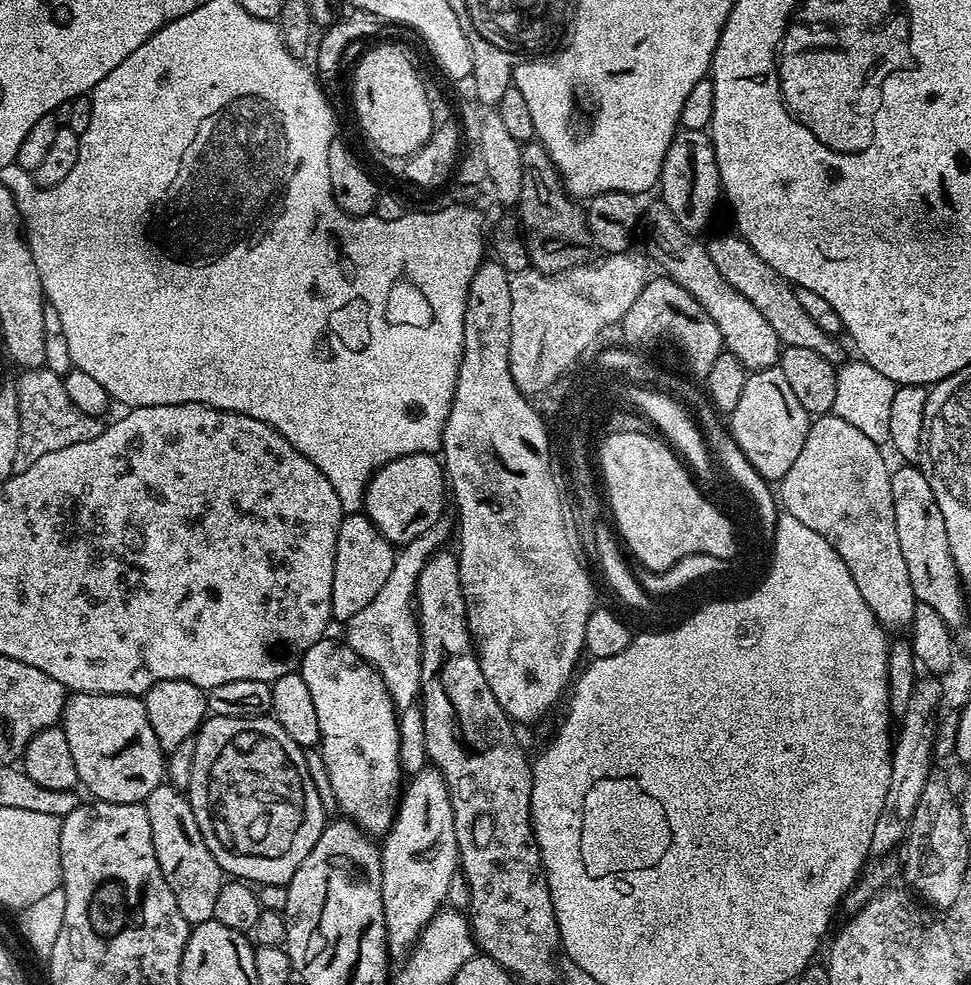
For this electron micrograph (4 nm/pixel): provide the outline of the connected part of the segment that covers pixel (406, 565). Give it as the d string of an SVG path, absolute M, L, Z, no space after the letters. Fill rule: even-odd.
M442 518L429 532L414 538L409 544L403 545L396 553L394 570L390 570L390 578L386 578L382 590L378 590L378 594L374 594L374 598L370 598L370 602L362 610L358 610L358 614L354 614L354 618L350 618L343 625L343 643L353 648L370 667L376 670L390 694L392 703L400 710L409 708L420 695L420 622L417 609L414 607L416 583L422 570L427 566L428 559L441 551L443 544L440 543L447 536L447 519Z

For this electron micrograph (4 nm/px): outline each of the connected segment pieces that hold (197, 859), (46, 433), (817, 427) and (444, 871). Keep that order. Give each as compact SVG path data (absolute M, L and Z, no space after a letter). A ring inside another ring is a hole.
M162 782L142 801L146 818L150 818L150 838L154 838L154 858L158 858L161 870L190 870L190 904L206 904L206 910L214 910L218 902L218 890L226 882L226 873L218 866L210 846L198 830L198 818L190 806L187 795L173 784Z
M30 368L19 373L20 380L15 383L21 414L21 438L18 441L18 456L14 461L14 472L21 472L30 467L42 454L50 454L53 450L66 450L66 446L74 446L78 442L90 442L90 438L98 438L105 425L97 417L82 414L74 402L66 395L63 379L50 371L49 368Z
M831 412L815 417L808 427L806 442L797 461L778 482L777 497L781 509L804 526L821 534L845 562L862 598L870 606L876 620L887 629L907 627L913 618L916 603L909 571L898 541L897 523L894 522L894 502L890 467L881 447L866 437L856 426L845 422Z
M425 766L420 772L411 773L409 782L398 801L396 819L388 829L380 848L380 885L384 925L388 935L388 954L393 961L400 962L411 953L420 932L441 911L444 899L452 888L452 879L457 879L460 867L460 851L454 830L454 810L450 790L439 768Z

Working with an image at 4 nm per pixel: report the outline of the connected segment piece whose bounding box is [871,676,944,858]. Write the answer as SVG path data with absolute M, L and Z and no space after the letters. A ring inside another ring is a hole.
M924 676L917 679L912 688L910 700L906 702L906 714L898 720L898 731L894 736L892 751L892 781L886 790L886 802L882 802L882 814L878 814L878 822L874 822L871 855L876 858L888 854L895 844L905 843L908 827L912 817L923 798L923 790L928 785L928 776L934 767L932 761L932 743L936 740L936 708L941 707L944 686L937 677Z

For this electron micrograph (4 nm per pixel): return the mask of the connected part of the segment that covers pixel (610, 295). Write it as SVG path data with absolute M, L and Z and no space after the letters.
M643 251L614 252L605 255L597 264L585 262L573 264L564 272L538 272L527 270L513 275L510 279L510 374L525 394L544 394L553 383L563 377L567 368L591 346L596 335L607 324L619 325L626 310L634 306L634 298L642 294L648 285L650 260Z

